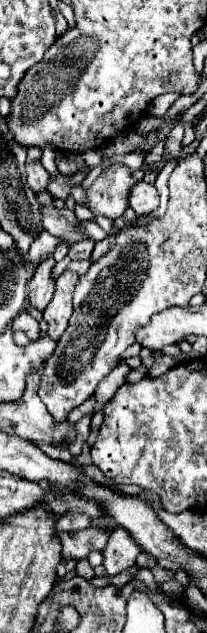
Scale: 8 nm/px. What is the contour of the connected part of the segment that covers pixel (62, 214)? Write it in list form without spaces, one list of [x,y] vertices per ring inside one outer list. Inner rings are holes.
[[[53,204],[43,206],[43,228],[49,234],[65,240],[67,244],[89,240],[89,236],[79,230],[79,224],[81,222],[77,220],[77,216],[75,216],[73,210],[55,208]]]

